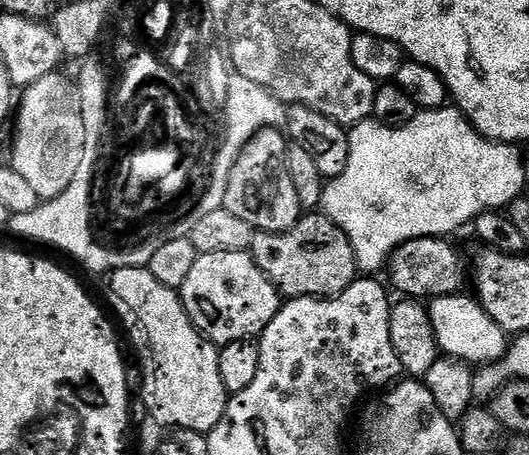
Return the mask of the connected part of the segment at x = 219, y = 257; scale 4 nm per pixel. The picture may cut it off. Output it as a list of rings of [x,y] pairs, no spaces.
[[[207,252],[198,254],[191,273],[187,280],[183,280],[180,291],[183,308],[187,308],[187,316],[195,324],[195,328],[203,337],[218,347],[231,344],[235,340],[244,338],[256,339],[265,329],[267,324],[281,311],[283,295],[276,284],[264,274],[259,264],[249,252]]]

